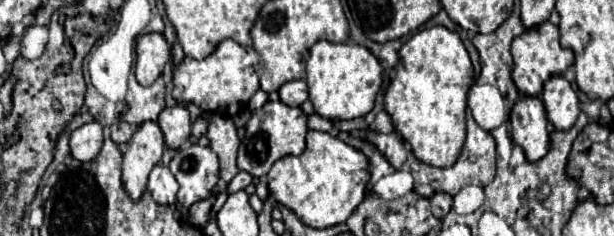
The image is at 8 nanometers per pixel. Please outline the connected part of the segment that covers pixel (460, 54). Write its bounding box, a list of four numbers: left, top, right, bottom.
[385,25,473,167]

